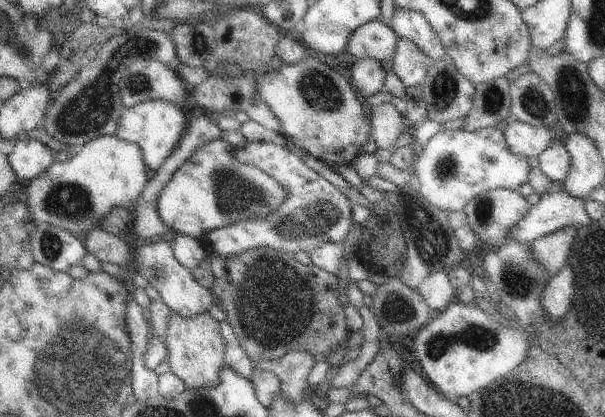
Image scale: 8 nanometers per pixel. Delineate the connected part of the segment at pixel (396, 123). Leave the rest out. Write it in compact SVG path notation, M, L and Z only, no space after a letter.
M393 103L375 106L370 123L375 143L383 150L394 150L399 136L410 129Z

